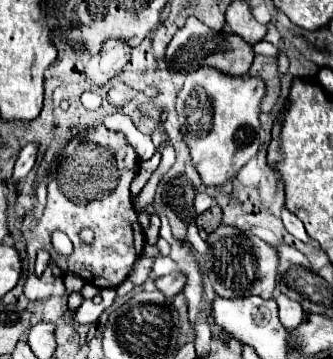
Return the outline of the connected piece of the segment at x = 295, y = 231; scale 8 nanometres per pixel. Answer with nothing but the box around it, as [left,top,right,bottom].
[280,209,310,243]

